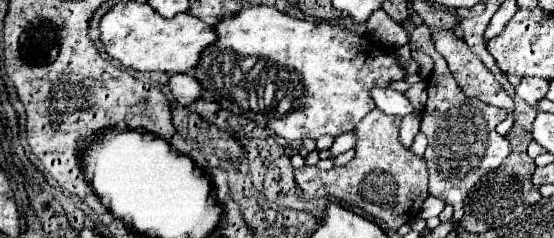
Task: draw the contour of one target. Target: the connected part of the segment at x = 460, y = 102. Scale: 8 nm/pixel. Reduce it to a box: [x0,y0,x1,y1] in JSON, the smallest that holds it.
[411,25,509,221]

